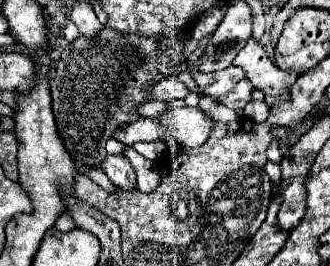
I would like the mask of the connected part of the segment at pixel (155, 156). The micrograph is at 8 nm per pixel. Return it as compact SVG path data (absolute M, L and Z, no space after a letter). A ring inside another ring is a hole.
M135 142L133 148L135 148L141 156L145 156L145 158L149 158L149 160L153 160L153 162L157 162L157 160L163 156L163 152L165 152L165 144L163 144L163 142L143 142L143 144Z

